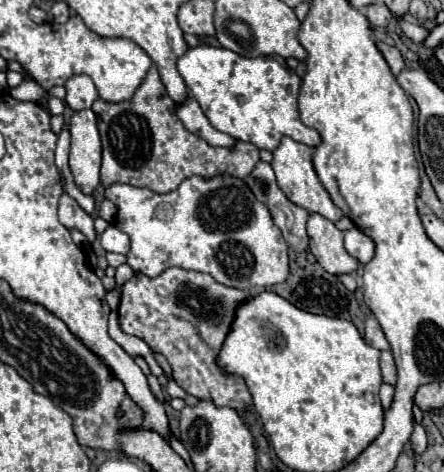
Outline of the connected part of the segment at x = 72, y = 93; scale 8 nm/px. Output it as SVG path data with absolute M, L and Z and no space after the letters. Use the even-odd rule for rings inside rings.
M73 75L67 83L65 83L65 89L67 89L67 105L73 109L73 111L81 111L81 109L89 109L91 103L99 97L97 95L97 89L95 89L95 83L91 81L89 75Z

